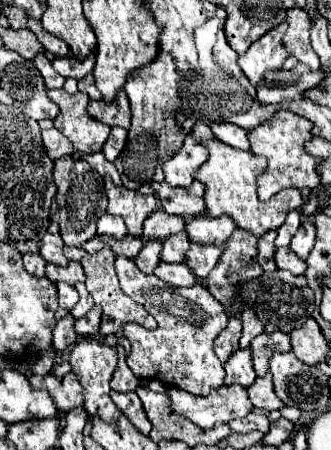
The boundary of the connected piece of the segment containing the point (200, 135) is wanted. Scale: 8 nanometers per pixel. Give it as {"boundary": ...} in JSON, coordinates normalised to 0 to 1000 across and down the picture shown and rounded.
{"boundary":[[[601,271],[583,280],[577,298],[565,298],[553,316],[553,329],[492,364],[498,400],[517,413],[577,413],[595,373],[631,351],[631,333],[613,316],[637,307],[650,302],[625,276]]]}

